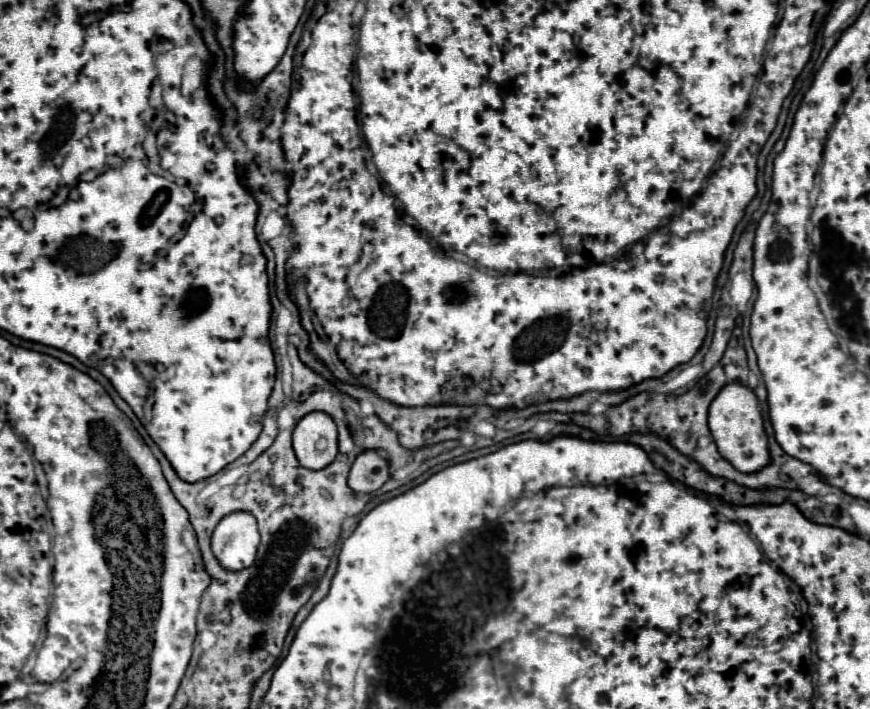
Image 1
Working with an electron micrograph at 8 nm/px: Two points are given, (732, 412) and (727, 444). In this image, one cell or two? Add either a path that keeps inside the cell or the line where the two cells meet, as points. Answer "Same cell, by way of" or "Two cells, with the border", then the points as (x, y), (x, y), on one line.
Same cell, by way of (734, 429)

